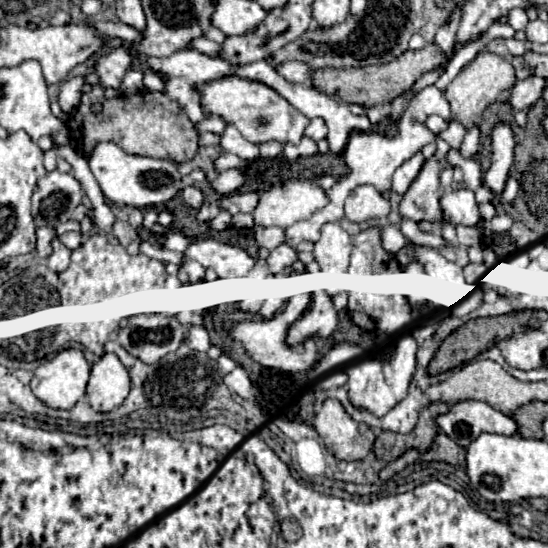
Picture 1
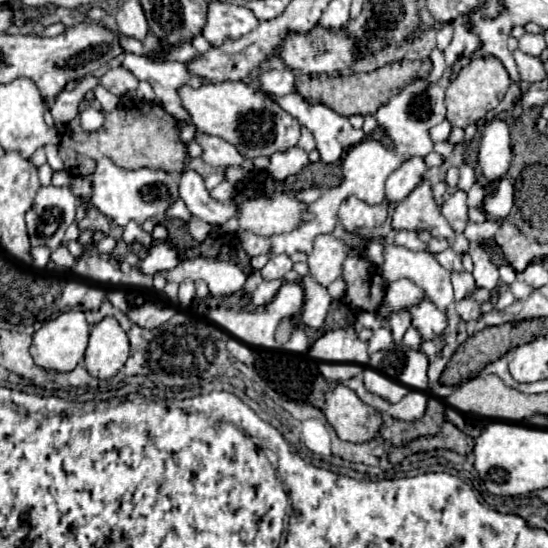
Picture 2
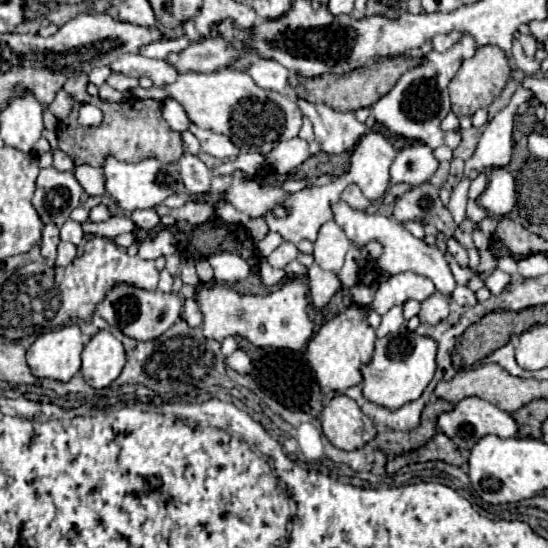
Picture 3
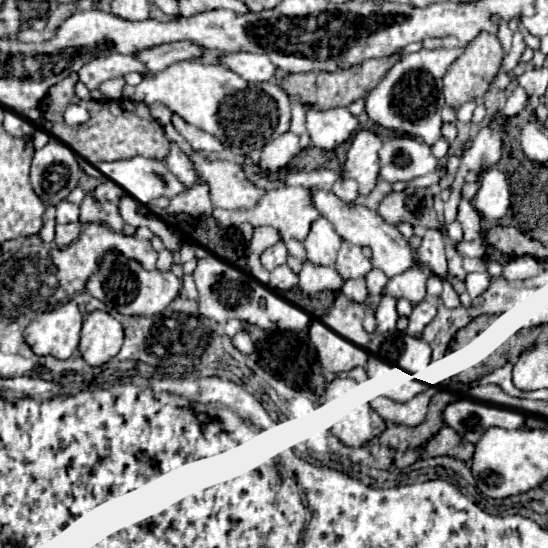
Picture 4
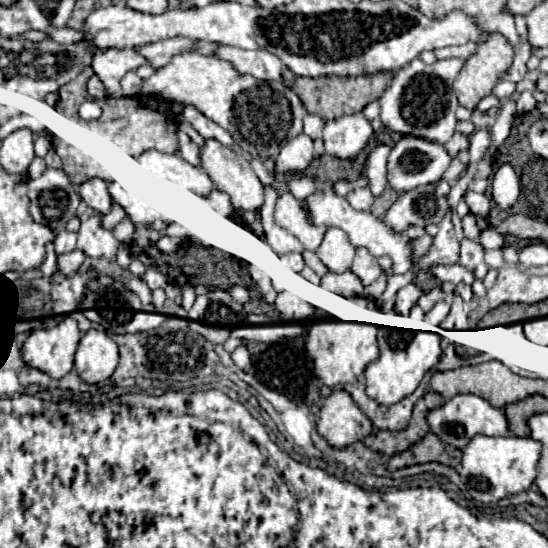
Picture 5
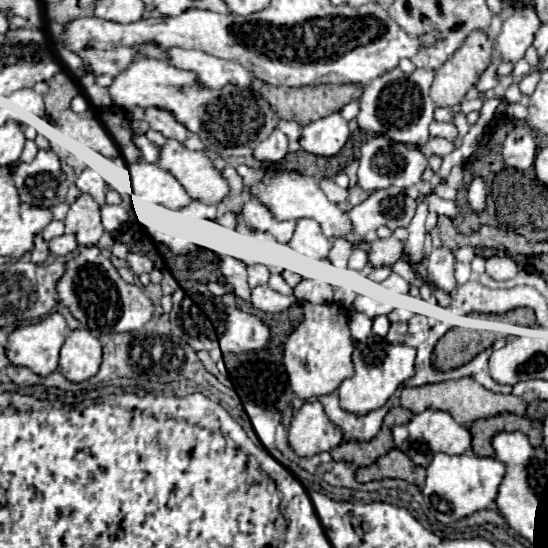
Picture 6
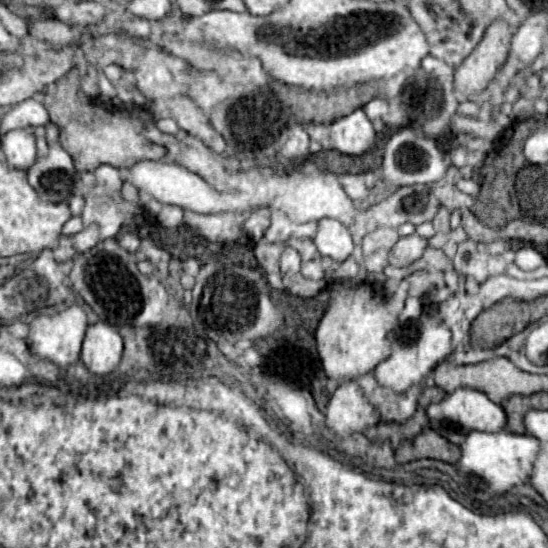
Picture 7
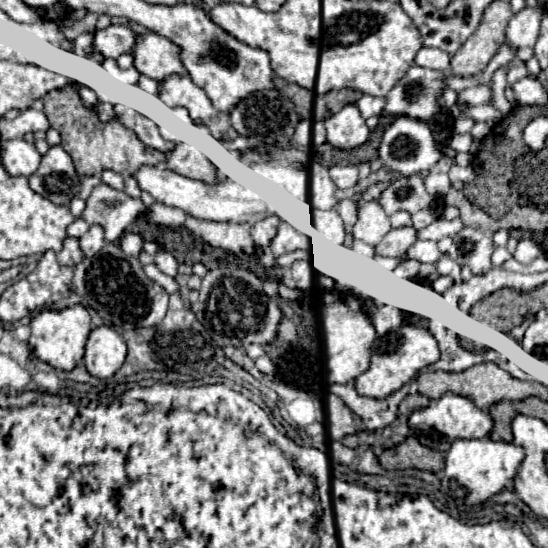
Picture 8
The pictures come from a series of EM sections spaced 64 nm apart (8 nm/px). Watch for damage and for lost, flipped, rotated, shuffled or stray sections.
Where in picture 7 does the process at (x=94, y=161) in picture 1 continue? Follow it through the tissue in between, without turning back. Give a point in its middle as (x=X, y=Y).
(x=307, y=193)

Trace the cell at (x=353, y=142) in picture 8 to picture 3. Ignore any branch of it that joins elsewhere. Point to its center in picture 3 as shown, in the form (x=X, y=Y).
(x=337, y=132)

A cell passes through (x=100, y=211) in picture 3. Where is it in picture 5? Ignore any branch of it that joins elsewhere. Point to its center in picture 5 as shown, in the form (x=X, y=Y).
(x=118, y=215)

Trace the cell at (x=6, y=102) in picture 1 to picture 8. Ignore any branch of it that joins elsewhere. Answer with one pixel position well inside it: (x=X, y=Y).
(x=20, y=159)

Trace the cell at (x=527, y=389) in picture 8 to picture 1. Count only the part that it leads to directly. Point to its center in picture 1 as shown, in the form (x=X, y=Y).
(x=482, y=381)

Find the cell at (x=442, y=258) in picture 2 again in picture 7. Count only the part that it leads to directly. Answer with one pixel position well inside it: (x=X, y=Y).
(x=473, y=258)

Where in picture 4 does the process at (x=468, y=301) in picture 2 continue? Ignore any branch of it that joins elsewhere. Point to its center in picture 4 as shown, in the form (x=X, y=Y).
(x=451, y=299)

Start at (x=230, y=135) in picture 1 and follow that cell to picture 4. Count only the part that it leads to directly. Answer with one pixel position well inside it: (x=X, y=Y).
(x=206, y=143)

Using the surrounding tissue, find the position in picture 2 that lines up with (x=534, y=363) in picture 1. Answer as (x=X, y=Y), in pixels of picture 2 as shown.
(x=539, y=376)

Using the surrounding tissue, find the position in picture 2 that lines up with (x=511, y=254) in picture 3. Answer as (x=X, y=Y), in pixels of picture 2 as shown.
(x=509, y=261)

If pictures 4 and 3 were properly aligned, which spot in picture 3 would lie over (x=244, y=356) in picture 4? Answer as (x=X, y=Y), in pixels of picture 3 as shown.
(x=244, y=375)

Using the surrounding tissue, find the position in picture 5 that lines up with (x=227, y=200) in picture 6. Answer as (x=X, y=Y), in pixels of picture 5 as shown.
(x=258, y=203)

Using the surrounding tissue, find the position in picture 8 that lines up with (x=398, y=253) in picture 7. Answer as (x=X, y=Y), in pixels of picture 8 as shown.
(x=391, y=242)

